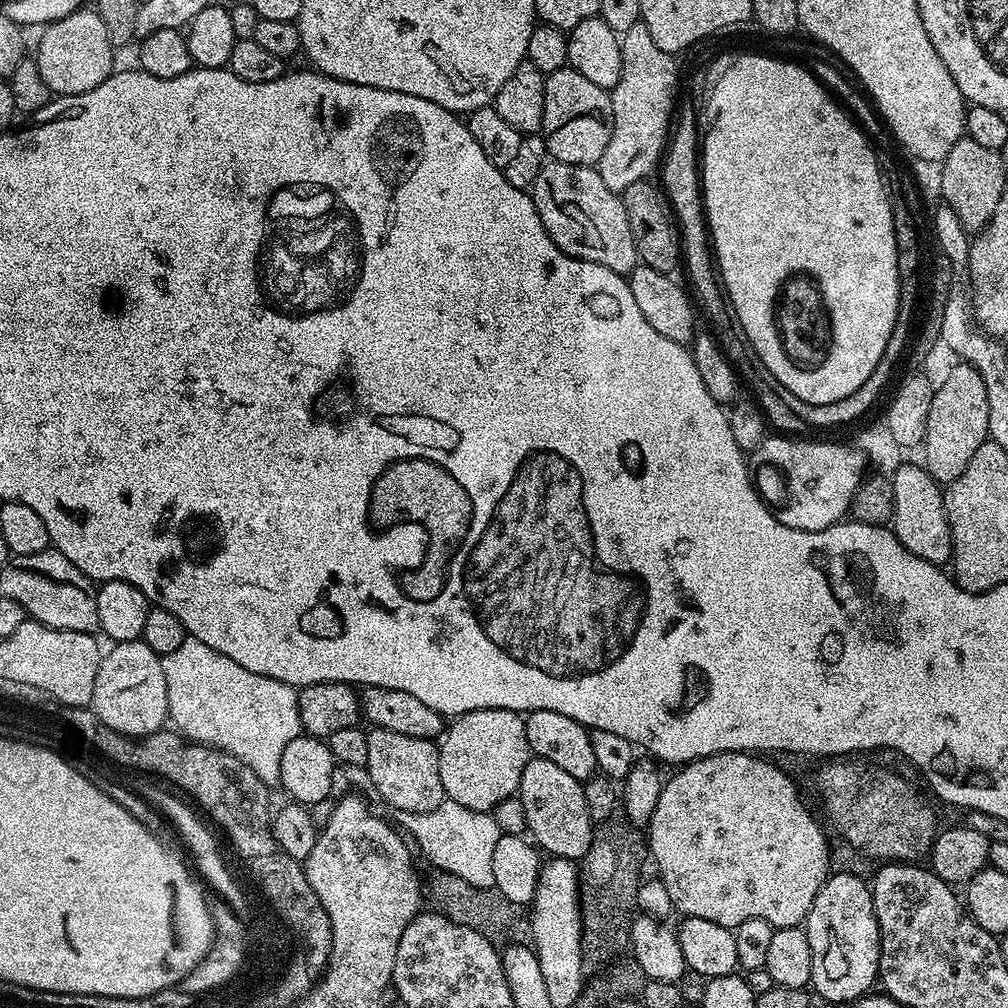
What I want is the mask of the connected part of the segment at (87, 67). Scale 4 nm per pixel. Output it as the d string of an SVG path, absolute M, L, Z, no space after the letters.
M84 6L70 13L60 21L54 21L43 29L40 45L36 48L34 59L38 70L42 70L42 79L56 96L77 96L94 90L114 71L112 55L114 49L110 34L106 34L106 25L91 7Z

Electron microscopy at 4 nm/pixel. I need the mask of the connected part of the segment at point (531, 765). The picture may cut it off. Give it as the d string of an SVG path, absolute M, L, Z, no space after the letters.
M532 756L526 762L518 791L522 810L526 810L527 831L536 848L548 851L549 857L560 857L575 862L584 859L592 845L594 825L590 810L586 810L586 794L581 781L574 779L566 770L561 770L546 758Z

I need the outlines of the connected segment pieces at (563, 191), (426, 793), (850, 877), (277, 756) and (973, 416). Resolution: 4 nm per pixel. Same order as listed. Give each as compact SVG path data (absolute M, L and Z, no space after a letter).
M557 160L547 162L540 168L536 181L530 187L530 195L536 213L542 218L544 229L550 238L568 256L573 256L586 262L594 262L606 266L606 270L614 270L619 276L627 277L633 272L638 263L634 234L630 230L630 218L626 218L624 201L617 193L602 182L599 171L587 164L563 164Z
M373 727L368 732L366 743L370 746L366 773L372 788L395 811L424 812L434 810L446 798L439 774L440 749L436 740L410 738L407 734L394 734L394 730Z
M833 871L828 881L818 890L814 906L810 906L806 931L810 938L810 954L814 954L811 987L816 988L817 997L820 995L822 999L829 1000L832 1004L848 1006L852 1001L873 991L880 974L880 935L878 918L874 914L872 889L867 879L863 880L852 872Z
M185 638L182 646L161 662L169 698L168 720L181 736L228 752L254 770L269 791L280 788L282 754L302 735L298 692L291 684L238 666L226 654L210 650L206 642Z
M960 362L957 365L957 368L949 370L948 377L933 391L922 445L923 467L941 486L953 484L962 470L970 466L970 458L974 458L978 446L989 439L990 406L986 402L986 382L982 382L982 374L978 374L971 364Z

